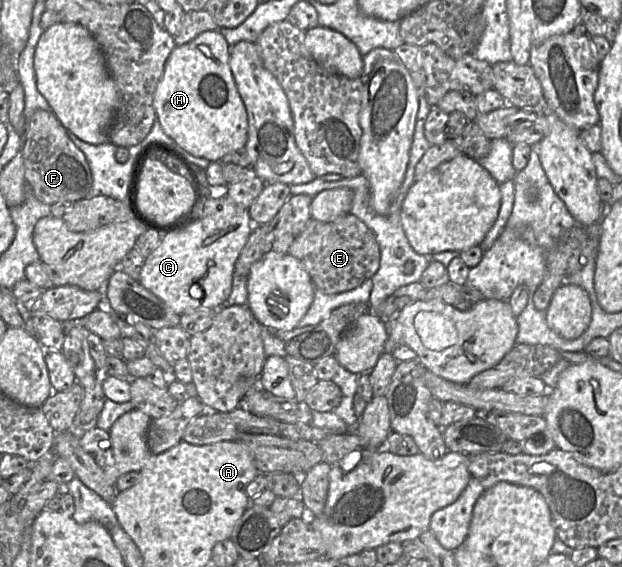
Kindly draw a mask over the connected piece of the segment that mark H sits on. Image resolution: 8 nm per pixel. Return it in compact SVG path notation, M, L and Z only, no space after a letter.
M219 30L205 31L186 44L176 45L165 63L163 75L154 93L153 106L156 112L156 118L165 134L191 155L205 158L211 162L220 161L226 154L244 148L247 143L248 116L229 66L230 48L231 46Z

